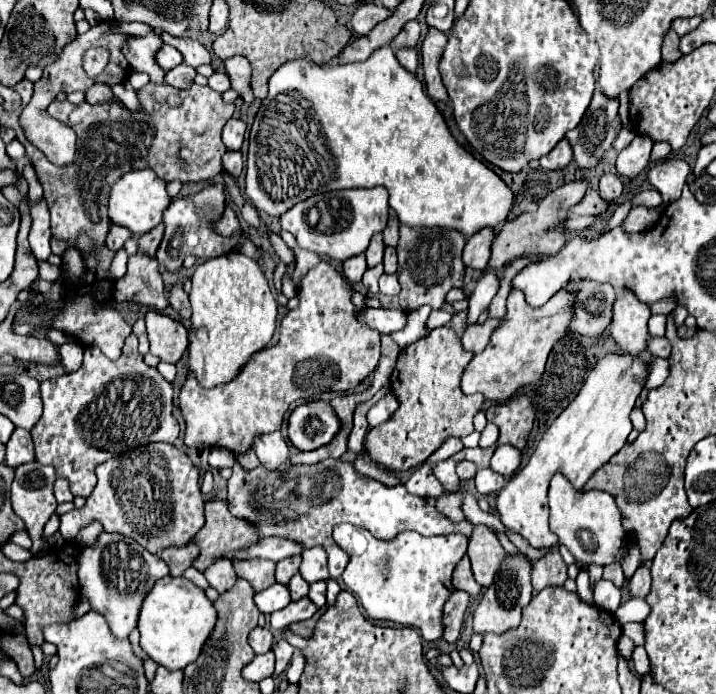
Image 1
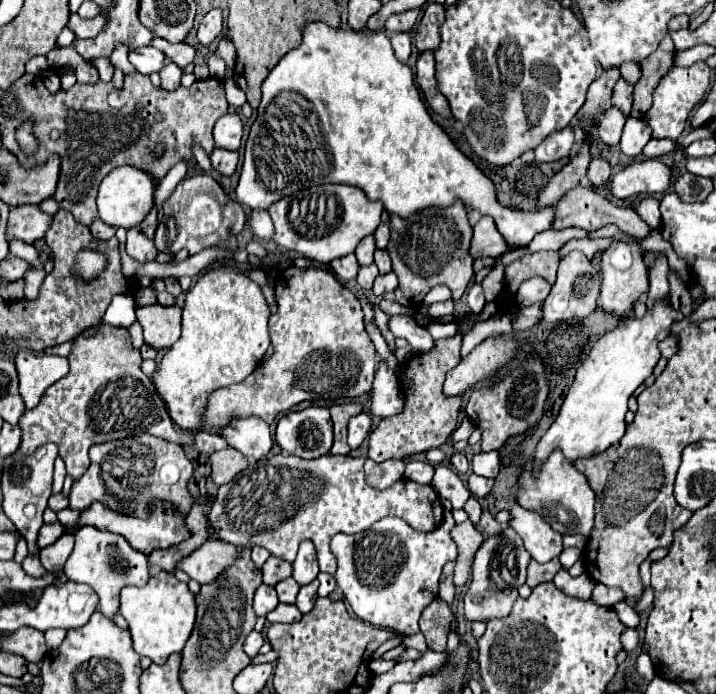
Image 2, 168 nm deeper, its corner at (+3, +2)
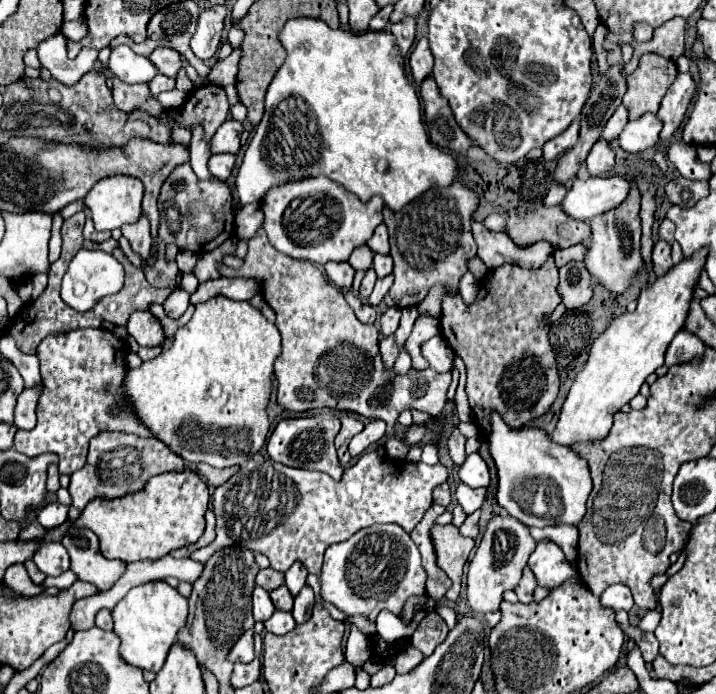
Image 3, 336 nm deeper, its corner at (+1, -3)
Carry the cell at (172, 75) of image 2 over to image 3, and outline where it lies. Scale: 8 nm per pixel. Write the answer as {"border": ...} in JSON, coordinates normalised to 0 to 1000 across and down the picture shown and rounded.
{"border":[[[221,107],[221,110],[215,110],[209,115],[207,127],[209,127],[209,135],[218,141],[223,133],[232,133],[232,130],[240,130],[243,127],[243,112],[235,112],[235,110]]]}

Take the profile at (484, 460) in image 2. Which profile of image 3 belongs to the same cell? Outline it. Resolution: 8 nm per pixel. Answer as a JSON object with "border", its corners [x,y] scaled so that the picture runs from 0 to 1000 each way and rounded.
{"border":[[[668,651],[651,657],[648,669],[640,674],[640,689],[654,697],[656,703],[670,703],[684,697],[684,680],[679,666],[670,660]]]}

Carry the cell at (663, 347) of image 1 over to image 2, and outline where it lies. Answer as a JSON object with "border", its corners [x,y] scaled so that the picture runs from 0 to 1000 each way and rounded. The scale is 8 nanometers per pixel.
{"border":[[[933,483],[922,497],[922,509],[925,509],[925,514],[930,514],[930,517],[936,517],[941,509],[944,509],[944,503],[947,503],[947,488],[941,486],[941,483]]]}

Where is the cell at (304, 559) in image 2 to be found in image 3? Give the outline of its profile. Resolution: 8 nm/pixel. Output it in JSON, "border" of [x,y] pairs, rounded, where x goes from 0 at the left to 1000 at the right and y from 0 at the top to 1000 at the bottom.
{"border":[[[411,810],[411,813],[399,821],[399,836],[397,836],[397,841],[399,841],[399,847],[408,853],[408,859],[413,859],[413,856],[422,850],[422,844],[427,841],[427,830],[430,830],[430,821],[427,821],[419,810]]]}

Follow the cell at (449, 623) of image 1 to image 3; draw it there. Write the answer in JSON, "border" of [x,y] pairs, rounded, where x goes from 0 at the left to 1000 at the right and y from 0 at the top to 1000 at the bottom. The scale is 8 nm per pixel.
{"border":[[[598,882],[587,893],[578,914],[573,916],[573,925],[592,945],[601,945],[606,939],[606,934],[623,919],[623,914],[626,914],[626,902],[620,899],[620,893],[609,882]]]}

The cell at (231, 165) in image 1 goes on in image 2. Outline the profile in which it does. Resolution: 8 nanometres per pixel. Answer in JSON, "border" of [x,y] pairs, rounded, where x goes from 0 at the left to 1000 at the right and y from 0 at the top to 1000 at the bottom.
{"border":[[[302,212],[299,220],[293,223],[293,232],[304,249],[324,252],[332,241],[332,218],[316,218],[316,215]]]}

